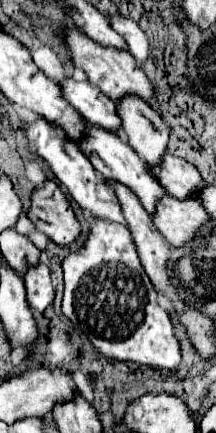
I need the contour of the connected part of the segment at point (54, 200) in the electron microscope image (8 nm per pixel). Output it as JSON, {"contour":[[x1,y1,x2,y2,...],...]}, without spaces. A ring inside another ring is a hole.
{"contour":[[47,180,35,188,35,192,31,194,27,218,39,232,47,234,57,244,69,244,81,232,69,200,53,180]]}

